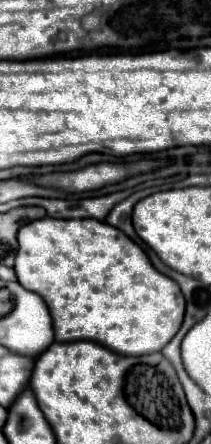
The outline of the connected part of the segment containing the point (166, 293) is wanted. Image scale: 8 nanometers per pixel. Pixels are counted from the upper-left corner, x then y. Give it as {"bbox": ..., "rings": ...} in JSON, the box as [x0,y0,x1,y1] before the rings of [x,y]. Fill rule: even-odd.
{"bbox":[16,218,184,356],"rings":[[[42,218],[42,220],[34,220],[28,222],[20,228],[18,232],[18,254],[16,254],[16,276],[18,282],[26,288],[32,290],[36,294],[40,294],[44,298],[44,302],[48,304],[48,310],[52,314],[52,326],[54,326],[54,334],[58,342],[74,342],[74,340],[92,340],[98,342],[106,348],[110,348],[112,352],[118,352],[122,356],[142,356],[142,354],[152,354],[152,352],[160,352],[176,334],[176,330],[180,330],[180,322],[184,318],[184,296],[180,294],[180,288],[176,286],[176,282],[172,282],[172,278],[160,274],[148,260],[146,252],[134,244],[122,230],[116,230],[114,226],[108,226],[106,222],[100,220],[54,220],[54,218]]]}

